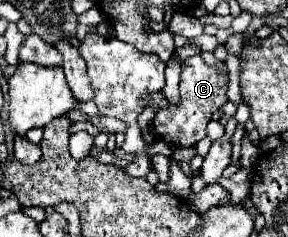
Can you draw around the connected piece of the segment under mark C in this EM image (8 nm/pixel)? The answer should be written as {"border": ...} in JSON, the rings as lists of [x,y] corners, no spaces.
{"border":[[[194,55],[182,63],[182,81],[180,81],[180,103],[170,105],[158,113],[158,121],[152,121],[160,141],[172,147],[194,147],[200,139],[206,137],[206,125],[214,111],[228,103],[228,81],[230,75],[220,67],[206,65],[202,57]]]}

